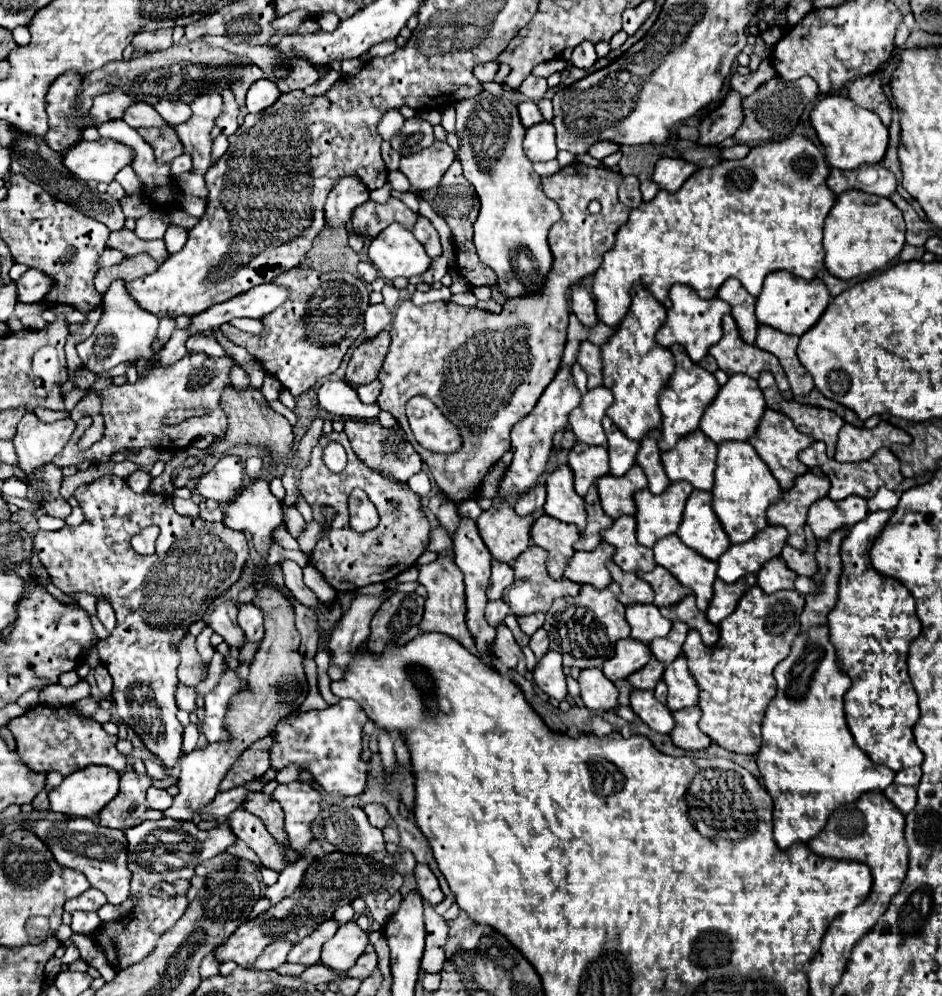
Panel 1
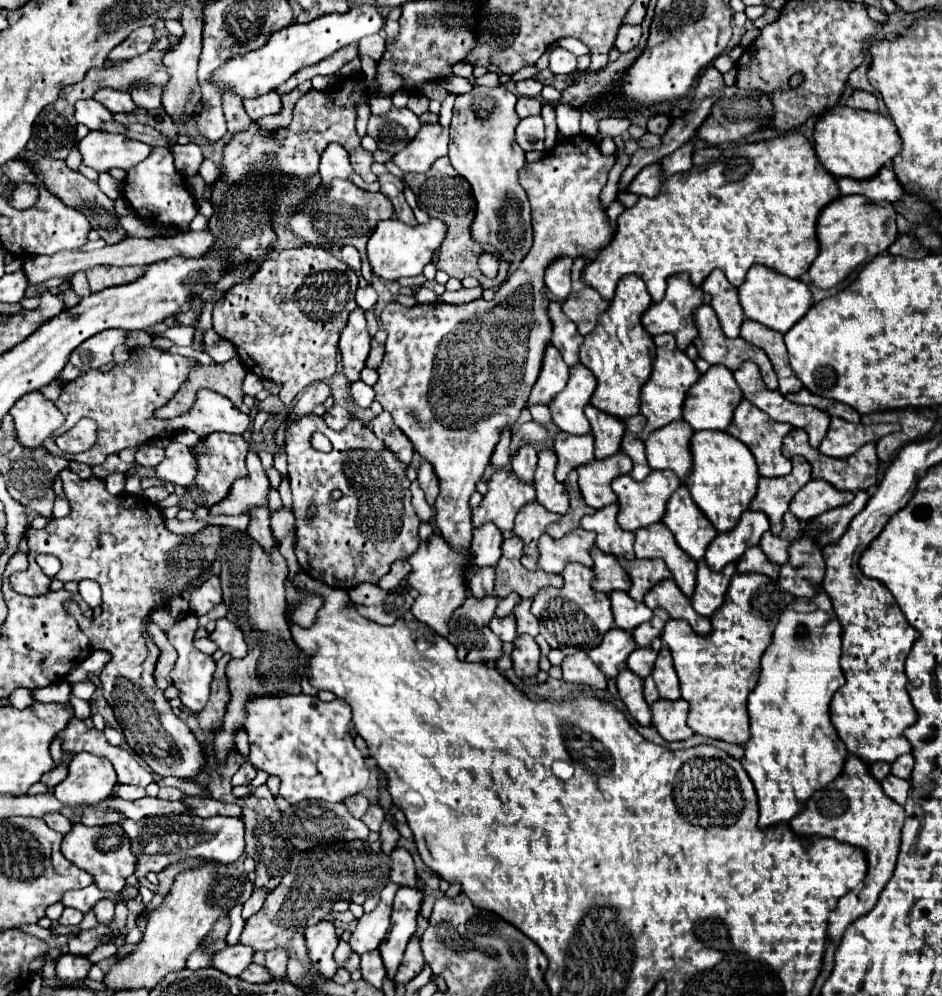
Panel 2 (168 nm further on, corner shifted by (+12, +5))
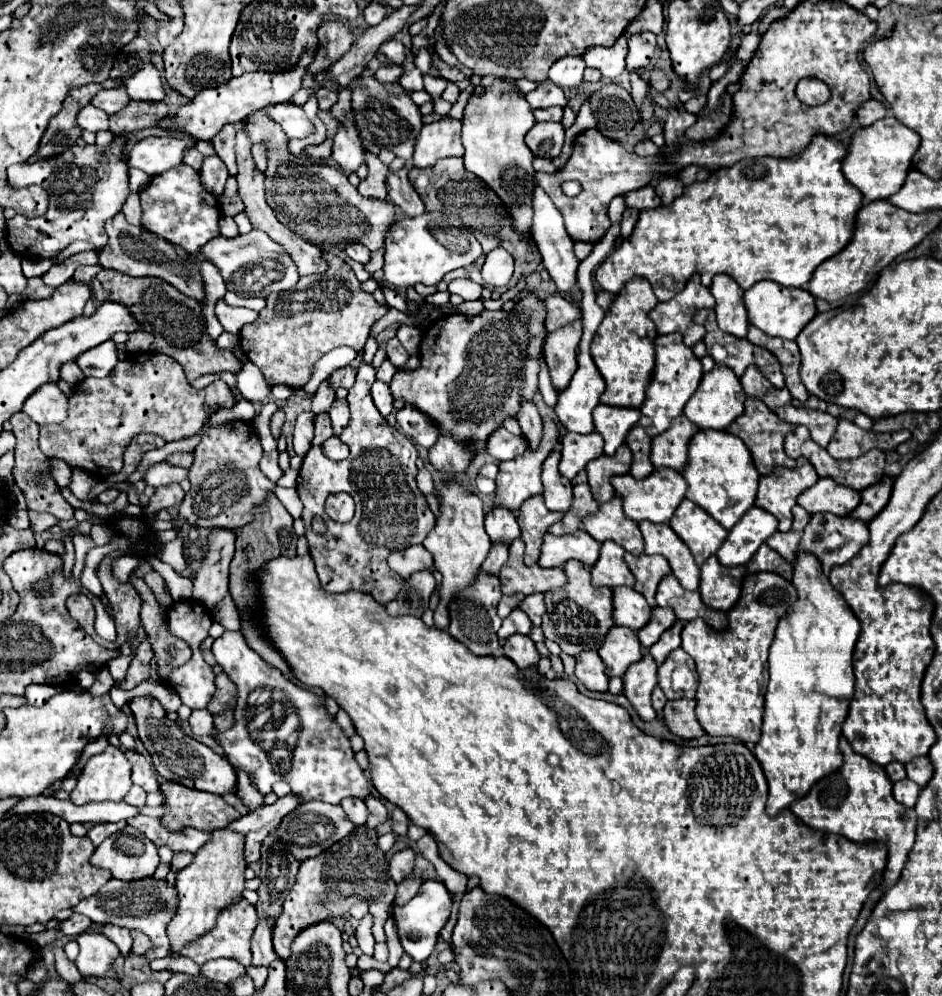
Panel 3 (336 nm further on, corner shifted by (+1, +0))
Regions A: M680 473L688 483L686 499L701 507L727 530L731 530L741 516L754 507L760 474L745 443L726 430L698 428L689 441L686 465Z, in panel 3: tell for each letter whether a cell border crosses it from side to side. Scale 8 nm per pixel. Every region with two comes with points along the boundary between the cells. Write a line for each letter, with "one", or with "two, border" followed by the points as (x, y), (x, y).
A: one

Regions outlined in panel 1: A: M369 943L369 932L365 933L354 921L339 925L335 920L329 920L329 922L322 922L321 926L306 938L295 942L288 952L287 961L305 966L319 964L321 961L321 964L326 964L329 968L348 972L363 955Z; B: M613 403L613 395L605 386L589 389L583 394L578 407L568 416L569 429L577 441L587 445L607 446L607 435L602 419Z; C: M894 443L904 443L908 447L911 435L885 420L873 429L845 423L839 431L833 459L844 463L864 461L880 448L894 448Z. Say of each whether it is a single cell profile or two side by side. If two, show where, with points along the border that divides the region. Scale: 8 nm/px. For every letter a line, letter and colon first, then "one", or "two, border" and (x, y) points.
A: two, border (339, 925), (321, 946), (321, 960)
B: one
C: one

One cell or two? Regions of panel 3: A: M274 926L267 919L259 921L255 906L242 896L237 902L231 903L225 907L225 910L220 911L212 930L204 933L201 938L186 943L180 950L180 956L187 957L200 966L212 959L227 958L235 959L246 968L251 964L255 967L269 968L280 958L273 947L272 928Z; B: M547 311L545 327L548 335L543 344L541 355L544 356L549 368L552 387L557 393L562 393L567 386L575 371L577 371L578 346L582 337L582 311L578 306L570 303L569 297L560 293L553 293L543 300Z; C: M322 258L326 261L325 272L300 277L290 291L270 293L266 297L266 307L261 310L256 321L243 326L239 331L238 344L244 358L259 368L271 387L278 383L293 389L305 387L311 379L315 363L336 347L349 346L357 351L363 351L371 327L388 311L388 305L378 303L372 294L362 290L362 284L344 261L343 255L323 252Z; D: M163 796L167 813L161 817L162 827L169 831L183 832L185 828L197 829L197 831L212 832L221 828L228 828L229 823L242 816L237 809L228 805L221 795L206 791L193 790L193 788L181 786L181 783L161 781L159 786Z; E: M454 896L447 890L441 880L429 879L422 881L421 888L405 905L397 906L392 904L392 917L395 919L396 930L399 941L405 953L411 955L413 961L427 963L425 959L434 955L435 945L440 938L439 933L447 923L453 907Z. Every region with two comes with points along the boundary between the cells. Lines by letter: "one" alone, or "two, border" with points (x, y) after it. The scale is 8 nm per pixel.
A: two, border (259, 921), (249, 941), (252, 963)
B: two, border (580, 317), (575, 318), (558, 329), (548, 332)
C: one
D: one
E: one

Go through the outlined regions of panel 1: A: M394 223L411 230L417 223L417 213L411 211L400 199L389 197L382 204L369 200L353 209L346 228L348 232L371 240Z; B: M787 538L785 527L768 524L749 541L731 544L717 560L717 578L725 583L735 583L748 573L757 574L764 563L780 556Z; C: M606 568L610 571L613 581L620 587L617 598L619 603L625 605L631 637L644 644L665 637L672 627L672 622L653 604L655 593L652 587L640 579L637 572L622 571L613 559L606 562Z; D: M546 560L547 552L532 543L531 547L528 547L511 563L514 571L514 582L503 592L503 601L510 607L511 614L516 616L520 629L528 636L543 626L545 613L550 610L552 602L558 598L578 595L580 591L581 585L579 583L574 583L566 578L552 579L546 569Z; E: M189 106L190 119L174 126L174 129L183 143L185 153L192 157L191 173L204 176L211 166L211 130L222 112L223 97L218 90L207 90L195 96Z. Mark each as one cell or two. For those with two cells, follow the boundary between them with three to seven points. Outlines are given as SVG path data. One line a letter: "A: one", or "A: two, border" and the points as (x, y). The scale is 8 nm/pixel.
A: one
B: one
C: two, border (652, 604), (634, 602), (625, 606)
D: two, border (544, 613), (536, 611), (516, 616)
E: one

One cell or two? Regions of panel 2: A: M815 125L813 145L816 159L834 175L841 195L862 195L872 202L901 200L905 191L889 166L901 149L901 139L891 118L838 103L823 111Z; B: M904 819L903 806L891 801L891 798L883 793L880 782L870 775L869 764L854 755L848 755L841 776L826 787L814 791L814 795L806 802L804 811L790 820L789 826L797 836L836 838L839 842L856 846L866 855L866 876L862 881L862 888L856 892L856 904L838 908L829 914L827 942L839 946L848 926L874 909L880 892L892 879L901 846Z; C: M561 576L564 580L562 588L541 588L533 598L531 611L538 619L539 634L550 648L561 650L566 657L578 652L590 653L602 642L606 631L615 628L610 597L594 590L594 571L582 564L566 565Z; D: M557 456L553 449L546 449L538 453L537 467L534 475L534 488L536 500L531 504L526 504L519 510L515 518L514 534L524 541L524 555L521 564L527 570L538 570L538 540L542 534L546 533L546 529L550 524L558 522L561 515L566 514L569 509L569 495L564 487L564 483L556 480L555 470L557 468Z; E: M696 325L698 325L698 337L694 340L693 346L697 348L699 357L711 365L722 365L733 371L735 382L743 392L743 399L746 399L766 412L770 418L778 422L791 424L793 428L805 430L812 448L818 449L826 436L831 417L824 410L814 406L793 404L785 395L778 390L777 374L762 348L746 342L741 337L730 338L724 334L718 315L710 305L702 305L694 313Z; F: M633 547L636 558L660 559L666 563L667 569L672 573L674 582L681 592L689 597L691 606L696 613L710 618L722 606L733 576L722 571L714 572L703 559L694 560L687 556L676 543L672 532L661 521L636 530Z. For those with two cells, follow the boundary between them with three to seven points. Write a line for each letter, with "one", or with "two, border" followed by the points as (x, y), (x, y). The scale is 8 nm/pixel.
A: two, border (888, 165), (883, 165), (871, 177), (836, 178)
B: one
C: one
D: two, border (535, 501), (548, 509), (560, 515)
E: two, border (733, 371), (744, 361), (752, 361), (757, 366), (764, 384), (770, 390), (777, 390)
F: two, border (697, 560), (695, 586), (690, 597)

